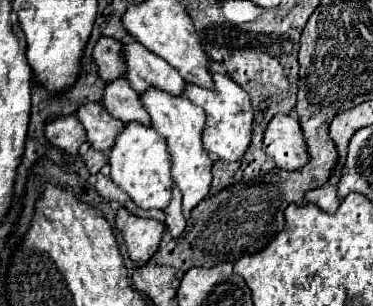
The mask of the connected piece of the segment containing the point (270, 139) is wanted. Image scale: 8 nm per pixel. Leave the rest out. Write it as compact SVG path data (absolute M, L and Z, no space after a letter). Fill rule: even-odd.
M274 115L264 133L264 153L268 153L276 167L296 171L308 161L306 143L300 125L290 115Z

